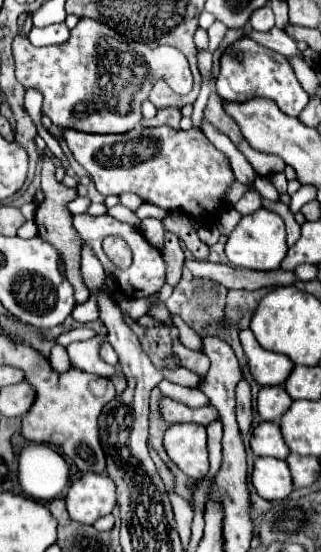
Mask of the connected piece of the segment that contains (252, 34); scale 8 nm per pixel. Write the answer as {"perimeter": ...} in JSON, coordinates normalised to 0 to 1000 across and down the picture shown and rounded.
{"perimeter":[[[850,49],[850,53],[832,56],[832,60],[813,60],[813,56],[794,56],[794,53],[763,53],[763,63],[769,63],[776,71],[788,71],[794,78],[813,78],[819,85],[838,85],[838,89],[888,100],[888,103],[900,103],[900,100],[931,100],[931,96],[938,96],[938,92],[925,89],[919,74],[913,74],[894,60],[882,60],[875,53],[863,53],[863,49]]]}

